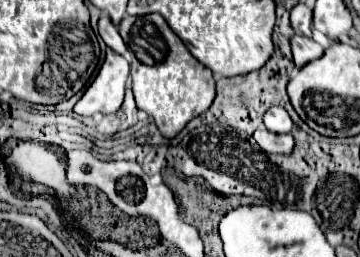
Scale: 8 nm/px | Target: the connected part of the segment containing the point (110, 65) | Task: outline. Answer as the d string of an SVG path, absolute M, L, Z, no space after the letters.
M108 48L106 60L98 76L88 86L84 96L76 102L74 112L80 116L92 116L96 112L102 114L116 112L124 100L128 74L130 74L130 64L126 62L126 58Z

